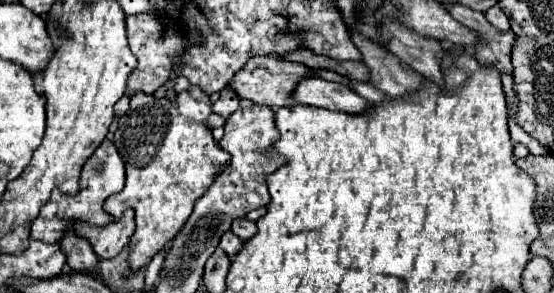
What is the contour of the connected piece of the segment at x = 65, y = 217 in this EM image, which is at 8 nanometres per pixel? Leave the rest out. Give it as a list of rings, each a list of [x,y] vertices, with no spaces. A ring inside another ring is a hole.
[[[104,140],[98,150],[88,158],[88,162],[84,164],[82,168],[82,174],[80,174],[80,192],[70,196],[70,194],[62,194],[58,188],[52,192],[50,200],[42,206],[38,218],[34,220],[32,224],[32,234],[36,240],[46,240],[46,242],[58,242],[62,238],[62,232],[66,230],[66,226],[74,220],[84,220],[84,222],[90,222],[90,224],[106,224],[106,222],[112,222],[114,218],[104,212],[104,200],[122,190],[124,186],[124,162],[116,150],[116,146],[110,142],[110,140]]]

